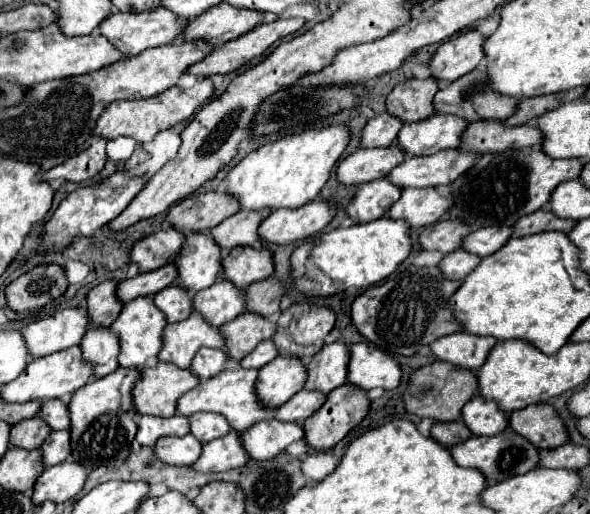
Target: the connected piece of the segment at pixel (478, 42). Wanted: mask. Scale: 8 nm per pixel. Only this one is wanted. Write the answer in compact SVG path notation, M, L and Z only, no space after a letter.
M475 29L445 41L429 63L431 75L439 81L455 81L465 73L473 71L485 57L483 43L485 35Z

